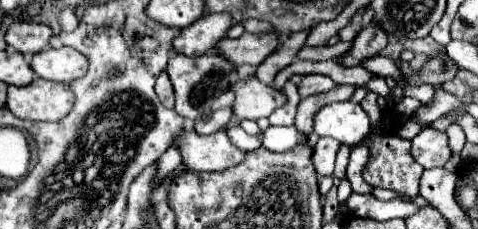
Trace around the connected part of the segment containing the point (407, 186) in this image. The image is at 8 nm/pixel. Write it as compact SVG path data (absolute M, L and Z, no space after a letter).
M369 93L361 101L365 113L371 117L371 129L373 129L371 135L363 141L363 145L371 149L371 161L363 171L363 179L373 187L383 187L399 193L403 201L413 201L419 195L419 177L423 173L423 167L411 155L411 141L401 139L393 131L393 113L381 109L377 105L377 97L379 97L377 93Z

